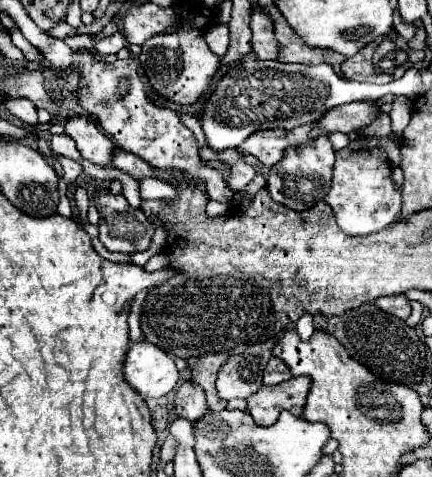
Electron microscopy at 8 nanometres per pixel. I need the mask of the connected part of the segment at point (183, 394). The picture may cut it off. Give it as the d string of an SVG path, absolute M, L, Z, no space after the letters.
M183 381L183 385L177 389L175 395L175 411L179 417L195 423L197 419L201 419L203 413L207 413L207 401L205 401L205 393L203 389L189 381Z

